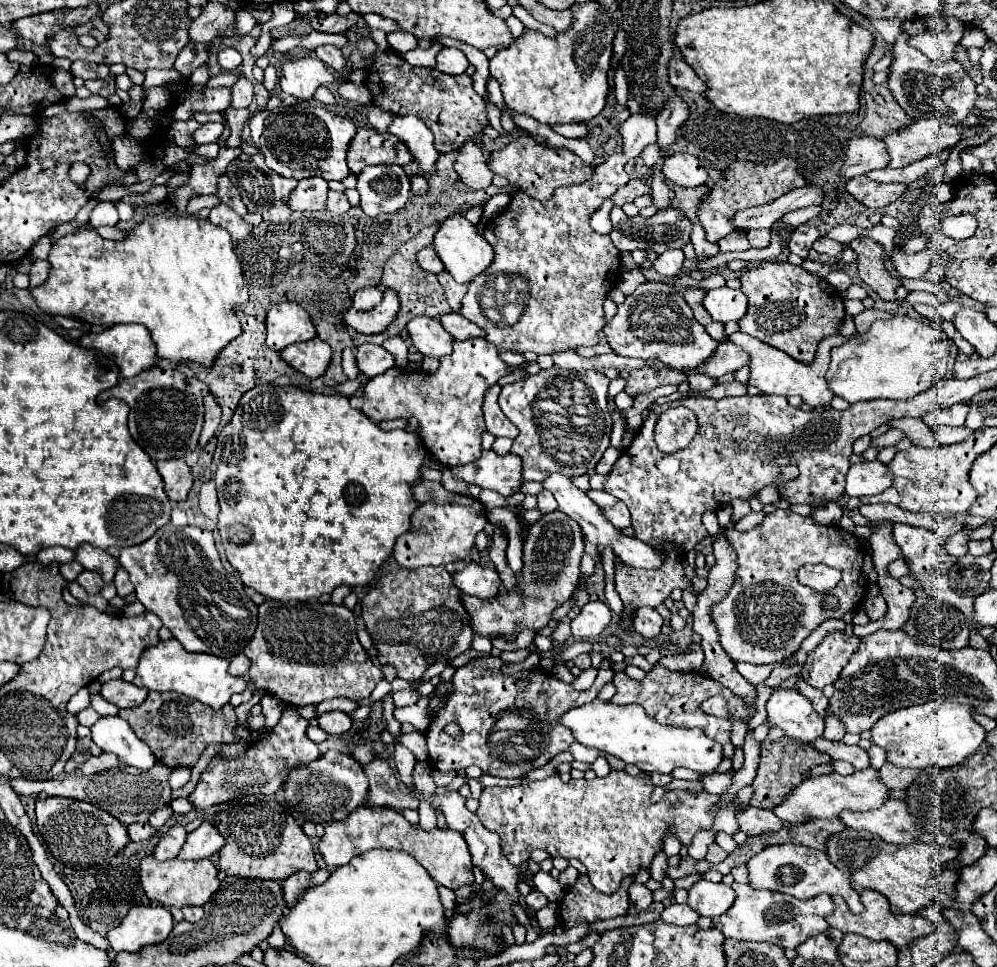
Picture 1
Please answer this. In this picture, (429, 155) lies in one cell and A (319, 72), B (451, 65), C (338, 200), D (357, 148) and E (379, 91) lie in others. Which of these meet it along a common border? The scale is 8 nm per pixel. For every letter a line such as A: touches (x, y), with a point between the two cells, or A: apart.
A: apart
B: apart
C: apart
D: touches (403, 143)
E: touches (425, 125)

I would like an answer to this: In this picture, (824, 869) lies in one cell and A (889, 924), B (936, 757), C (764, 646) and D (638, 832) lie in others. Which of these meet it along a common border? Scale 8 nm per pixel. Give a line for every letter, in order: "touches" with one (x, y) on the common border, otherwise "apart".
A: touches (848, 905)
B: apart
C: apart
D: apart

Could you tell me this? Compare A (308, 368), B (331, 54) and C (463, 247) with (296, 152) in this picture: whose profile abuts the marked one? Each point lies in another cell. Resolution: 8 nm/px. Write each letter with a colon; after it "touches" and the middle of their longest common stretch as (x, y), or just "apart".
A: apart
B: apart
C: apart

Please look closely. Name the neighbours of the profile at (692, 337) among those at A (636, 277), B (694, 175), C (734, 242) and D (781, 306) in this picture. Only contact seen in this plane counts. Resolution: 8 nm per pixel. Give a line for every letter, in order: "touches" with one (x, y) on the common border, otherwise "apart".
A: touches (634, 289)
B: apart
C: apart
D: apart

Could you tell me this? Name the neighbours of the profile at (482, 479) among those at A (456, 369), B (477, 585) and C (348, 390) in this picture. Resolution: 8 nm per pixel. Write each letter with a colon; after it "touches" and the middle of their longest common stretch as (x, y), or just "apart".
A: touches (467, 462)
B: apart
C: apart

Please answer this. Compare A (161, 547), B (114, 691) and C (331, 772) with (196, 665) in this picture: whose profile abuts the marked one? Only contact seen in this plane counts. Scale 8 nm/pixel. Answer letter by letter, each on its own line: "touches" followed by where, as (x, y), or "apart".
A: touches (198, 651)
B: touches (140, 686)
C: apart

